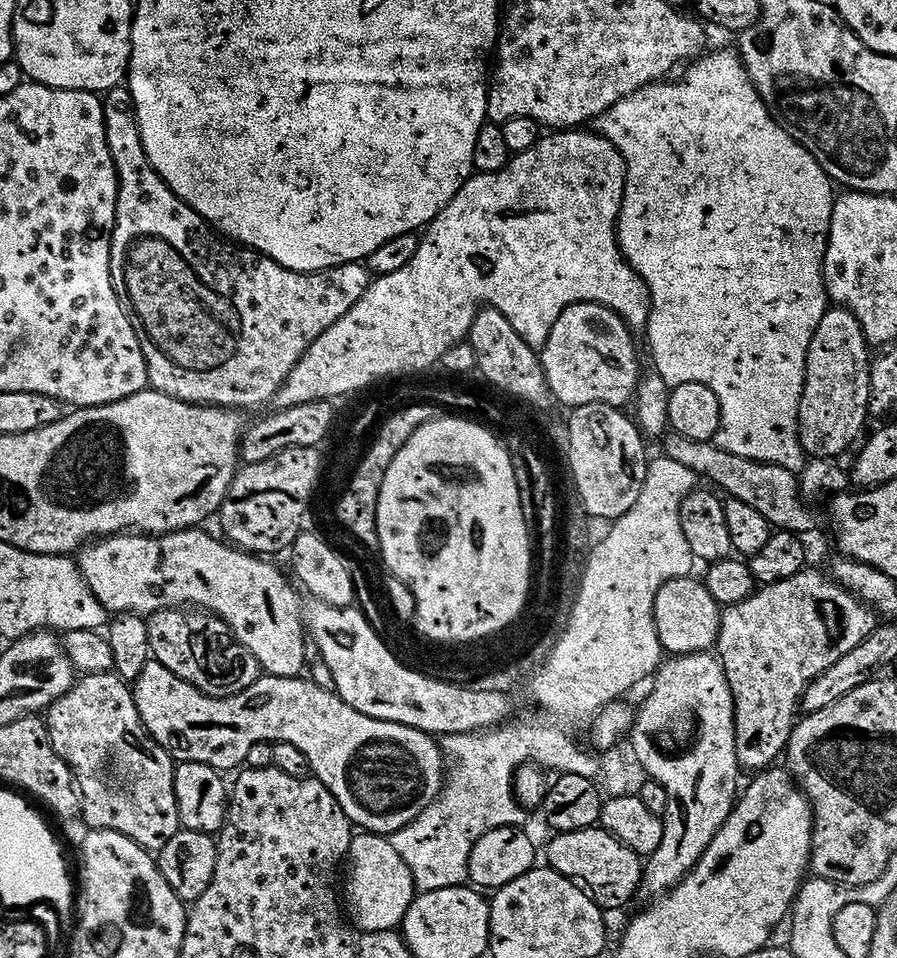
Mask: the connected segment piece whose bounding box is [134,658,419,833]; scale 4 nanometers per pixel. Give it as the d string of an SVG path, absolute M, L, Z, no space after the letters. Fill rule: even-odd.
M152 658L145 663L140 676L134 681L134 695L138 714L141 715L149 735L169 750L175 749L176 736L181 736L188 743L188 752L192 755L189 757L195 763L211 764L217 772L224 774L231 764L240 764L255 743L293 744L308 759L309 766L316 771L313 772L315 779L332 791L349 820L356 816L352 823L357 829L362 830L365 824L368 824L364 829L365 833L370 833L373 828L393 828L396 832L405 827L419 815L416 800L413 796L408 796L409 788L404 788L404 792L400 792L400 788L392 788L392 792L380 792L380 796L384 796L384 800L392 804L392 808L388 808L388 804L376 804L376 792L368 796L368 781L371 781L380 769L389 769L389 761L396 760L396 756L399 756L400 762L406 762L408 757L415 757L412 750L416 748L416 744L412 744L412 727L396 727L393 721L387 718L375 720L363 716L361 712L352 709L345 700L340 699L335 691L327 692L314 681L306 679L304 676L298 679L284 679L264 674L246 691L227 695L226 698L214 698L207 696L207 691L174 675L166 666ZM363 784L364 792L357 791Z

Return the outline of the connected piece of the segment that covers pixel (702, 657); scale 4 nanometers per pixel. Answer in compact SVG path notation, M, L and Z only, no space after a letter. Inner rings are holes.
M711 651L707 652L690 652L687 654L676 654L673 655L671 658L665 659L663 663L661 663L660 667L657 669L654 675L654 679L651 681L652 689L649 690L648 692L648 697L645 698L644 700L644 705L641 706L640 708L640 713L637 714L635 713L634 716L634 723L631 725L630 728L630 743L634 746L634 754L638 754L638 762L642 762L644 764L644 773L648 775L649 781L655 781L658 784L660 784L662 787L665 788L666 794L668 795L669 801L674 802L675 807L676 804L678 807L680 807L680 812L682 815L684 815L684 820L680 816L676 816L672 820L670 820L670 827L665 831L664 833L664 841L662 842L662 846L658 846L658 850L656 851L653 856L647 857L646 863L643 865L642 868L642 888L643 891L646 893L647 891L649 892L649 897L655 898L658 896L663 896L665 892L669 892L670 889L675 888L677 884L680 883L680 881L684 880L686 877L688 877L689 872L691 872L692 867L697 864L697 862L702 858L702 854L706 851L706 849L710 846L710 842L714 842L714 838L716 837L717 834L722 830L722 826L724 823L730 818L730 814L732 811L736 809L736 801L738 797L741 795L742 792L742 783L736 779L736 755L735 752L733 751L733 735L732 735L732 712L733 712L733 707L734 707L734 697L730 692L730 687L729 683L726 678L726 674L724 673L723 666L721 664L721 661L717 659L715 655Z

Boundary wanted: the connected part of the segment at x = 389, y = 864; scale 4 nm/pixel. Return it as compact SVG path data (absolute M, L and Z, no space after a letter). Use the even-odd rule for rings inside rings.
M383 835L374 840L356 840L356 868L346 870L348 881L343 881L342 896L346 901L346 916L353 929L361 933L394 932L403 925L417 895L411 870L398 856L394 846Z

